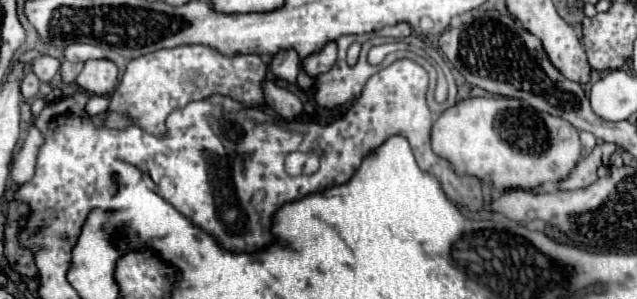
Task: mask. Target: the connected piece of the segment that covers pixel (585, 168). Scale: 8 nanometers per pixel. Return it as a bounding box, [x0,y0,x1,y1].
[557,146,603,190]

